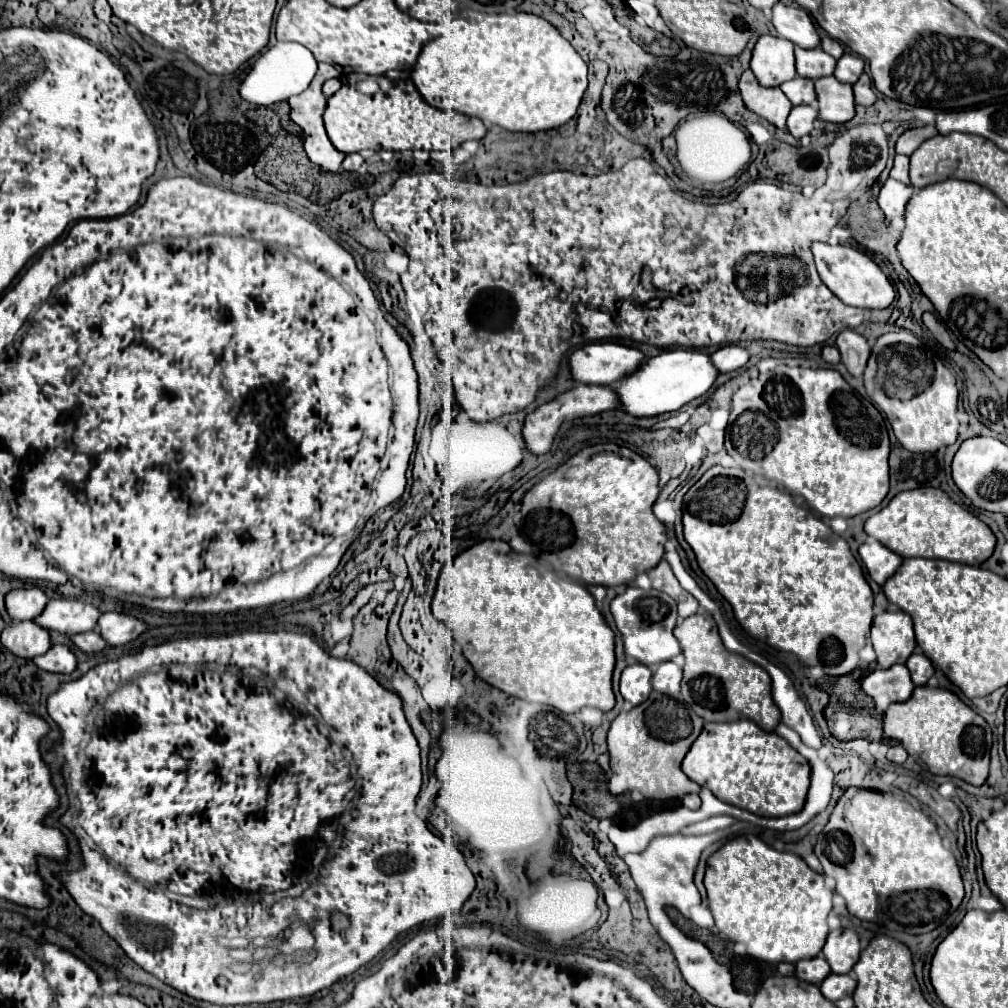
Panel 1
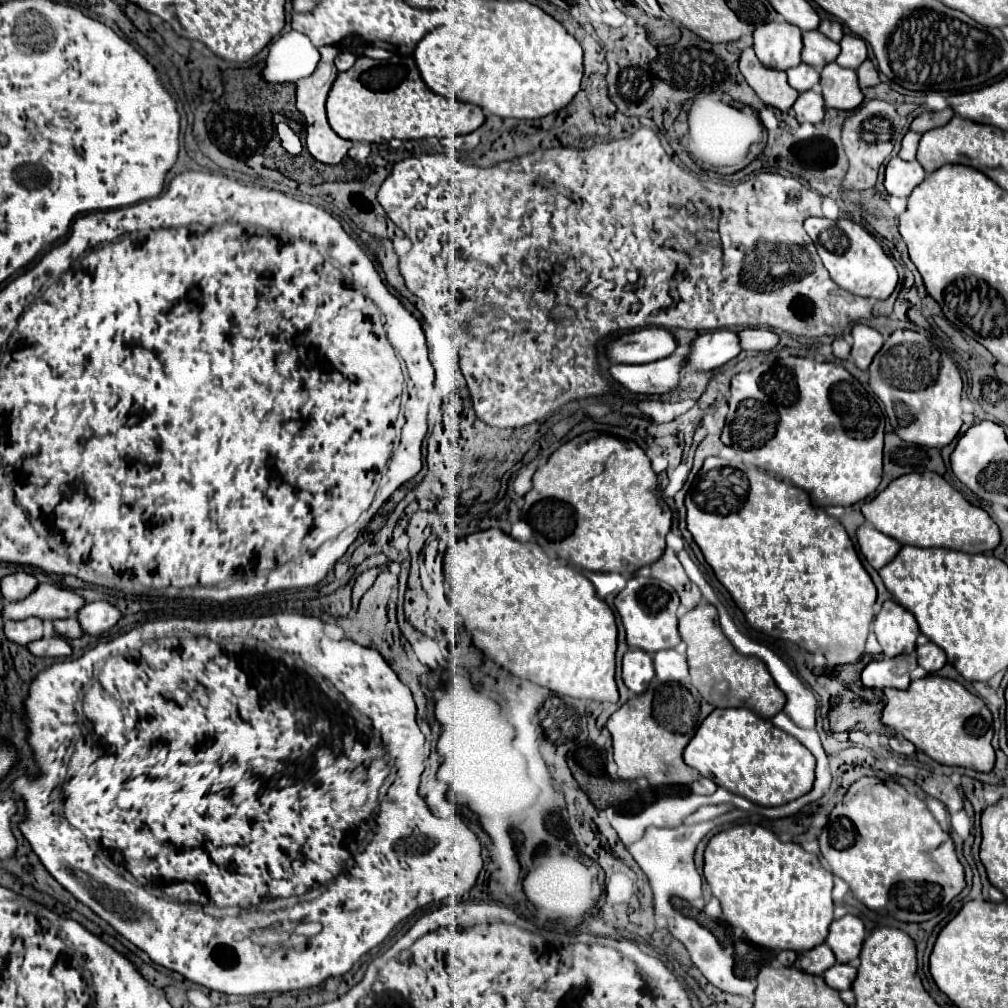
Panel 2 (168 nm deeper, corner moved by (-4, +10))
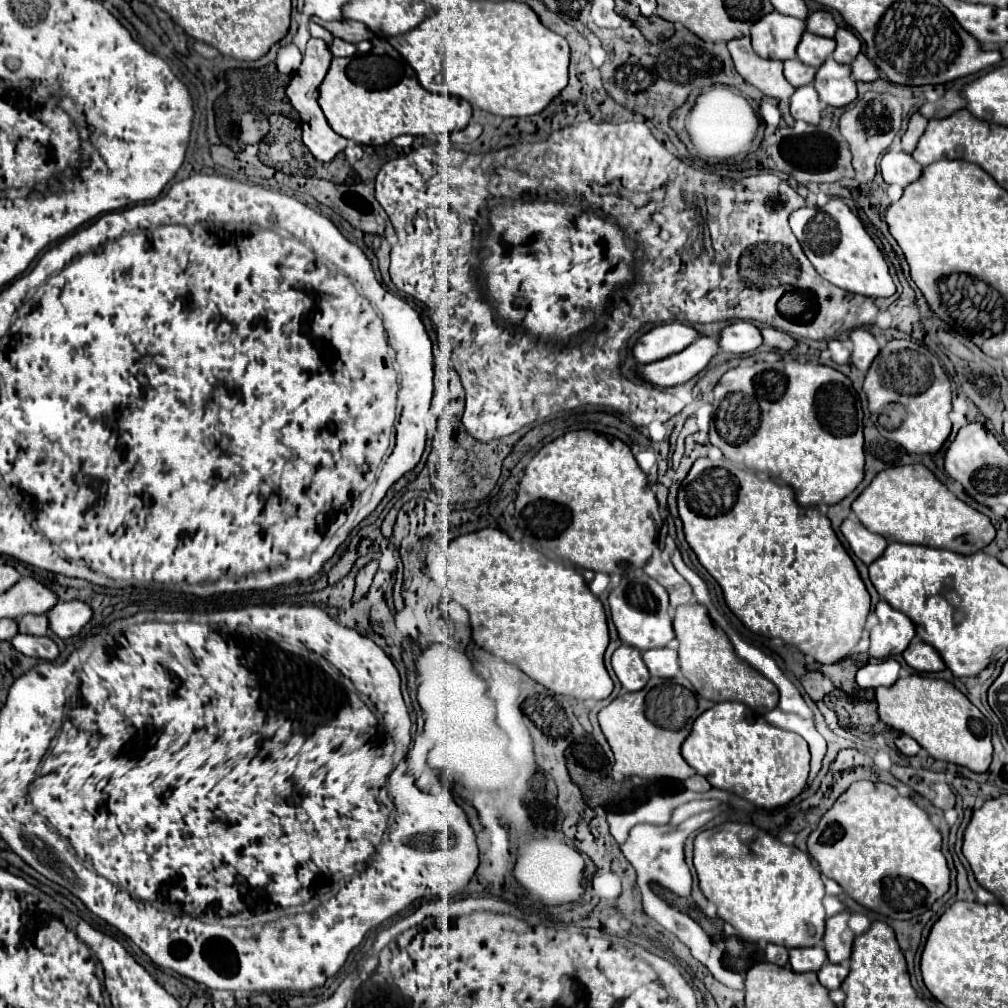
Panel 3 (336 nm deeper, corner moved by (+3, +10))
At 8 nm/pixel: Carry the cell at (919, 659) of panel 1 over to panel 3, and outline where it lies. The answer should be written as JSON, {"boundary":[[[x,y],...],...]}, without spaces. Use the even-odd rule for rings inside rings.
{"boundary":[[[915,639],[907,651],[903,651],[903,657],[907,665],[917,671],[941,671],[945,667],[939,651],[921,639]]]}

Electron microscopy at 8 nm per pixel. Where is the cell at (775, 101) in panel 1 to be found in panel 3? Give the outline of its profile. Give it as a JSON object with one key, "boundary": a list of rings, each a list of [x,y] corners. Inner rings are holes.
{"boundary":[[[749,37],[733,39],[727,45],[729,45],[729,53],[733,57],[737,73],[747,83],[757,87],[763,95],[775,97],[779,101],[787,101],[793,95],[795,89],[783,77],[783,63],[781,61],[757,57],[755,51],[751,49]]]}

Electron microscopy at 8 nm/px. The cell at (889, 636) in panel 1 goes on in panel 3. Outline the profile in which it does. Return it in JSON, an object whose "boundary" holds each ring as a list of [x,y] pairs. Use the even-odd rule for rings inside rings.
{"boundary":[[[885,601],[877,603],[875,615],[879,623],[871,629],[869,656],[882,660],[903,653],[915,635],[911,619]]]}

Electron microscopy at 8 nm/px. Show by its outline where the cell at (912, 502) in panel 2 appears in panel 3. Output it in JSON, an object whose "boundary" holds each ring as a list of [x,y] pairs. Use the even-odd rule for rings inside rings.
{"boundary":[[[925,465],[889,467],[875,475],[871,485],[853,501],[853,513],[869,529],[887,541],[915,543],[951,549],[955,553],[977,553],[995,539],[989,517],[959,501]]]}

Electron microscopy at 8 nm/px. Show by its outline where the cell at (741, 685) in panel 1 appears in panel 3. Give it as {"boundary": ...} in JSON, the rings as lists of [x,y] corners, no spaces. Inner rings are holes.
{"boundary":[[[689,603],[689,605],[677,607],[673,615],[673,635],[675,635],[673,639],[677,637],[676,640],[679,641],[681,673],[689,679],[689,683],[695,687],[695,691],[703,699],[709,699],[715,703],[739,701],[739,703],[745,703],[757,715],[765,715],[767,711],[777,707],[779,691],[775,691],[775,685],[735,655],[731,641],[721,631],[721,627],[715,627],[705,605]]]}

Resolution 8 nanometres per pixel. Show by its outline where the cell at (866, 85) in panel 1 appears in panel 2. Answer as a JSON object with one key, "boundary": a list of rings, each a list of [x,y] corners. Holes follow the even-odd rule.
{"boundary":[[[866,59],[866,61],[856,69],[856,73],[858,73],[858,81],[860,81],[862,87],[874,87],[874,85],[880,83],[880,73],[878,73],[878,69],[874,67],[874,63],[872,63],[870,59]]]}

